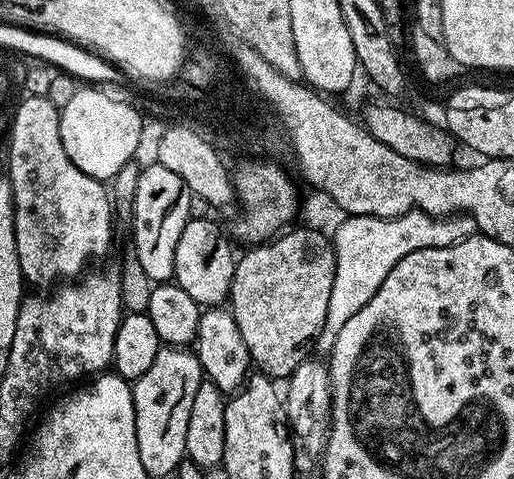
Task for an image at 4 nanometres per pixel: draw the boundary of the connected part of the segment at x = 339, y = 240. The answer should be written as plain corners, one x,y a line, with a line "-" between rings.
413,212
397,218
373,218
370,214
357,214
343,219
345,222
331,235
332,247
336,249
336,271
334,272
334,288
330,288
330,308
326,308
326,324
322,328
314,346
318,351
331,351
334,340
338,340
338,332
342,332
342,324
358,312
378,292
382,280
402,260
402,256
410,256
410,252
418,252
422,248
446,248
450,244
458,244
478,233
476,221
468,214
458,214
446,218
435,218
432,214

